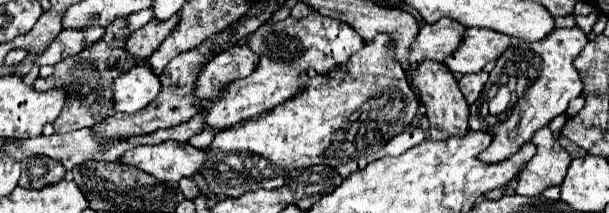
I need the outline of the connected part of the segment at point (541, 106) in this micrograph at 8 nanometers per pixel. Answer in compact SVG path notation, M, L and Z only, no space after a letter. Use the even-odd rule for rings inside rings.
M574 25L574 27L570 27L570 29L554 29L554 31L550 31L550 35L546 35L546 39L540 39L540 41L534 41L534 43L520 43L518 47L510 47L510 49L496 61L496 63L506 63L506 65L504 65L504 71L506 71L508 75L514 75L514 73L516 73L516 81L520 83L518 89L514 91L514 99L512 99L512 107L514 107L516 115L520 115L520 123L518 123L518 131L516 131L516 133L514 133L516 123L514 123L512 127L500 127L500 119L490 117L490 113L488 113L488 107L486 107L486 99L488 99L488 97L486 97L486 95L482 95L482 97L470 107L470 121L468 121L470 129L480 129L480 131L482 131L482 129L486 127L486 129L494 135L492 145L490 145L486 151L482 151L482 155L480 155L480 159L482 159L484 163L500 163L502 159L508 159L510 155L514 155L524 143L528 143L528 141L532 139L532 135L534 135L536 129L548 125L556 115L564 113L566 107L568 107L568 103L570 103L574 97L578 97L578 95L582 93L582 81L580 81L580 75L578 75L578 71L576 71L576 67L574 67L574 59L578 57L578 53L584 49L586 43L588 43L586 33L584 33L578 25Z

